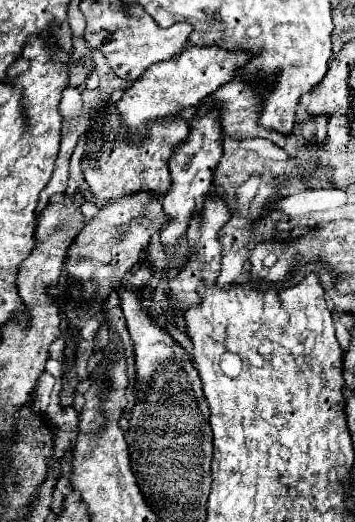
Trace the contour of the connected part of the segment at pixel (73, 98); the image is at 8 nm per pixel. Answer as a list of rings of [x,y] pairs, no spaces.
[[[66,88],[62,102],[60,102],[60,112],[64,118],[74,118],[82,110],[82,98],[78,88]]]

